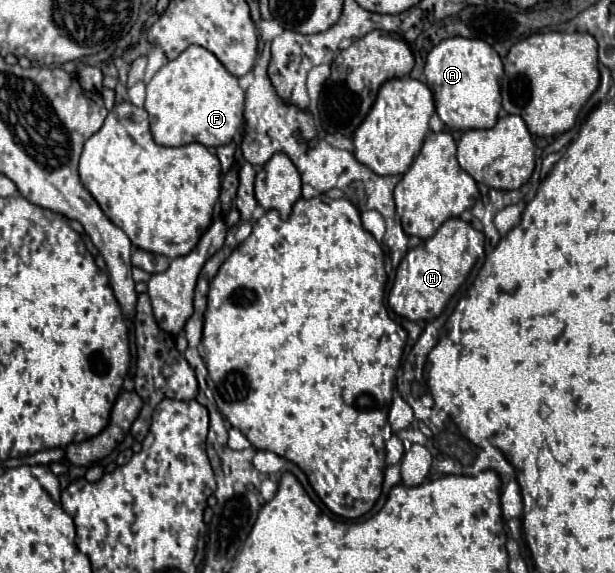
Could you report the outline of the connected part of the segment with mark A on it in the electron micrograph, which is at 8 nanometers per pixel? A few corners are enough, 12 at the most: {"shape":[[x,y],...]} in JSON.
{"shape":[[450,37],[426,57],[436,113],[450,129],[490,129],[500,55]]}

